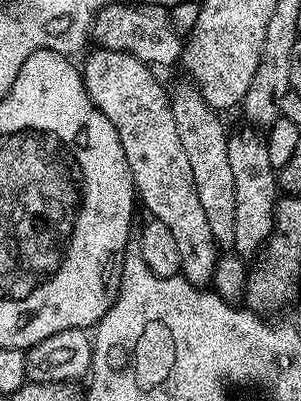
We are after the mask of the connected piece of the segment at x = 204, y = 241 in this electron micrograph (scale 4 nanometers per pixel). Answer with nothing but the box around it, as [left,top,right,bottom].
[83,46,219,285]

